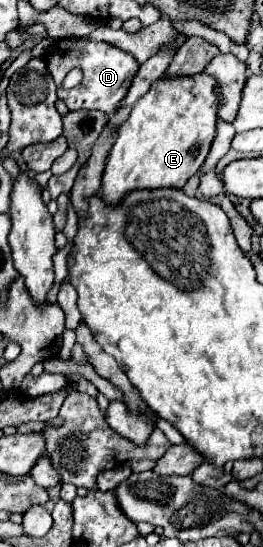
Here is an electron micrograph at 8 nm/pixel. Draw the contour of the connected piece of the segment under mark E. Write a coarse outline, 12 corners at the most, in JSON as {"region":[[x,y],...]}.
{"region":[[161,77],[107,157],[101,193],[183,189],[215,139],[217,79]]}

